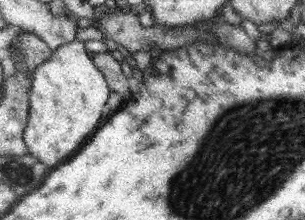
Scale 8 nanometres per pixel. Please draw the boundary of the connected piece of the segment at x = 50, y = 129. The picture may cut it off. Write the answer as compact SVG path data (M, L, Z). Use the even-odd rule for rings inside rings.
M82 41L63 44L33 71L29 90L29 117L23 133L28 152L46 166L68 160L91 139L102 120L111 88L88 55Z

